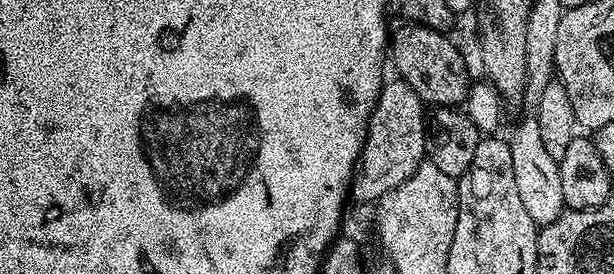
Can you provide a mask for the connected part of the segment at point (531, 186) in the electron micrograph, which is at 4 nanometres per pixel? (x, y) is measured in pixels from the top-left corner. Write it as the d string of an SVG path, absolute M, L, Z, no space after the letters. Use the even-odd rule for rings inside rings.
M523 97L523 105L529 108L527 114L508 136L511 147L511 163L514 164L515 183L521 196L523 207L527 210L533 222L539 227L554 222L558 215L564 212L563 183L560 182L560 162L551 158L544 149L543 139L540 138L539 121L536 110L539 98Z

